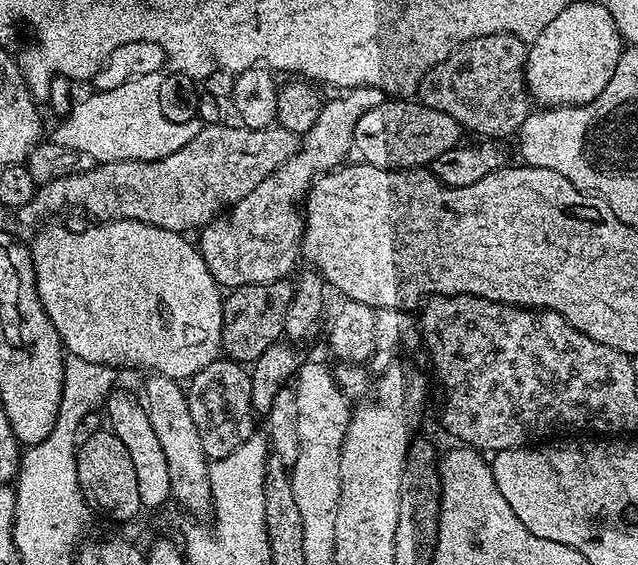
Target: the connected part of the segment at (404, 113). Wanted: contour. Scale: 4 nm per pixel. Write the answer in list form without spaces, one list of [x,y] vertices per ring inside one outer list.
[[[384,98],[377,107],[361,115],[353,144],[366,163],[378,168],[419,170],[430,166],[450,148],[460,147],[463,135],[463,125],[441,110],[433,110],[411,98]]]

